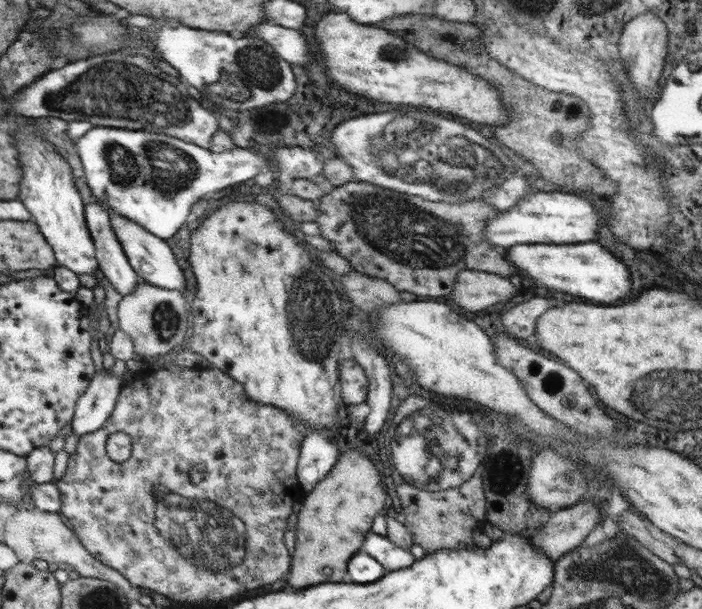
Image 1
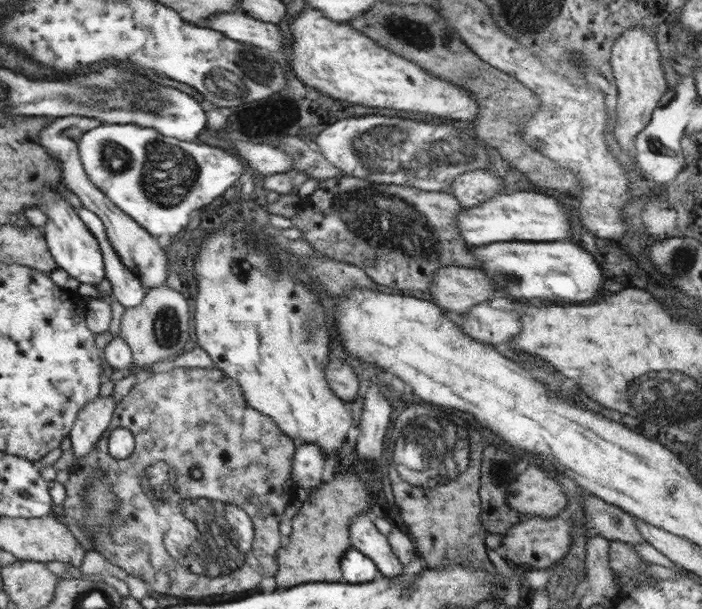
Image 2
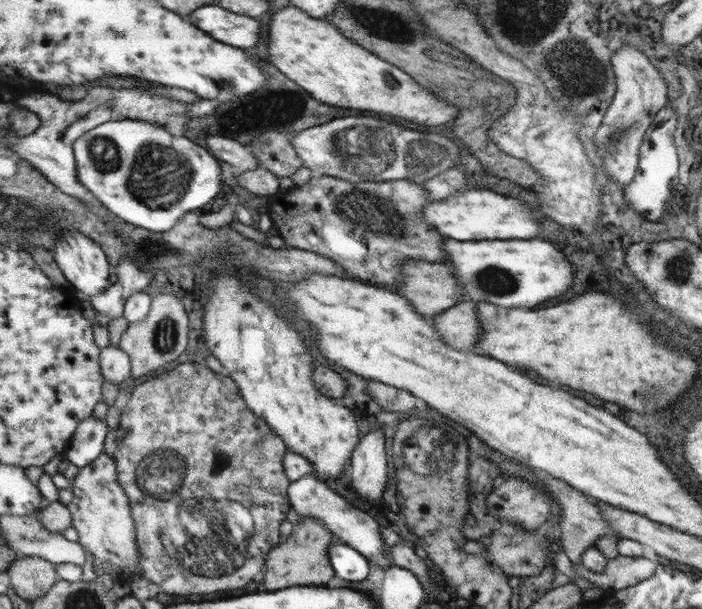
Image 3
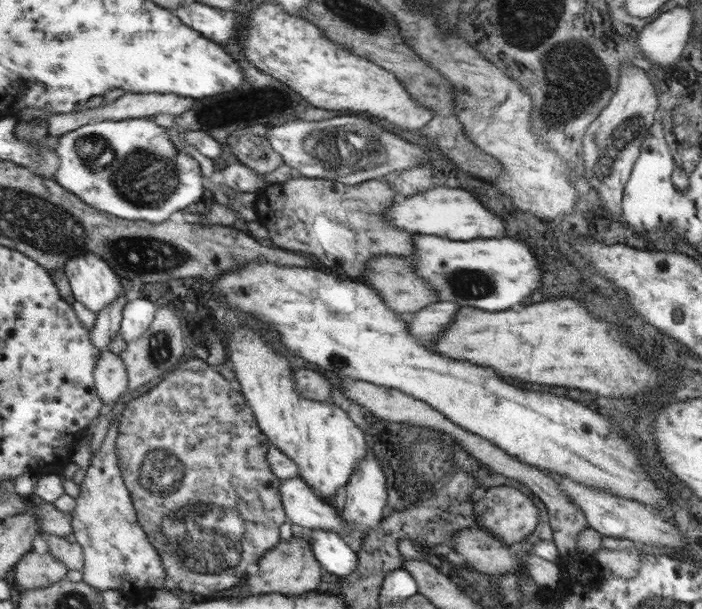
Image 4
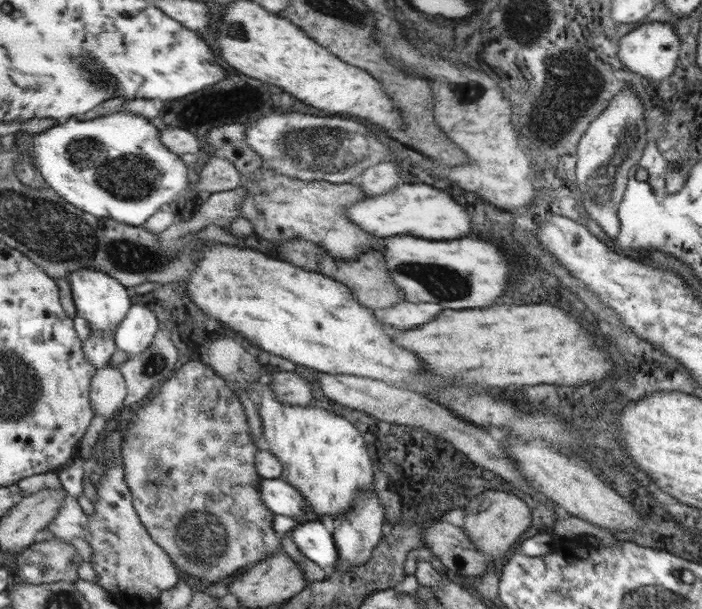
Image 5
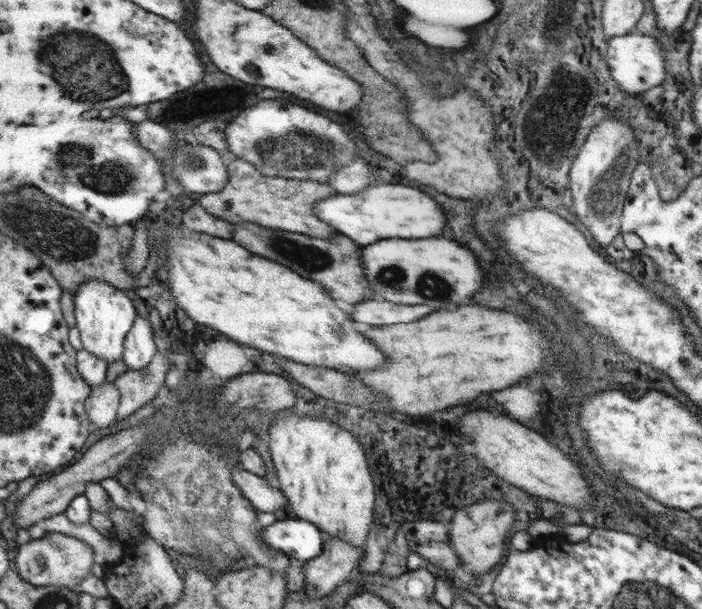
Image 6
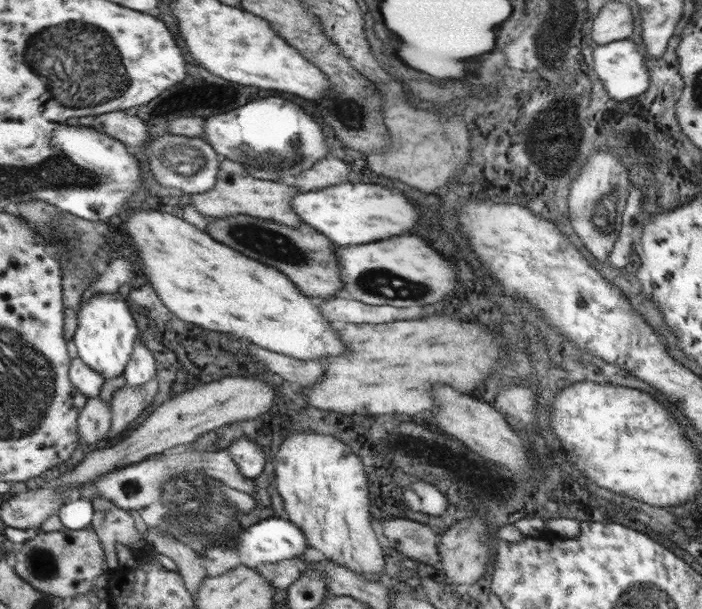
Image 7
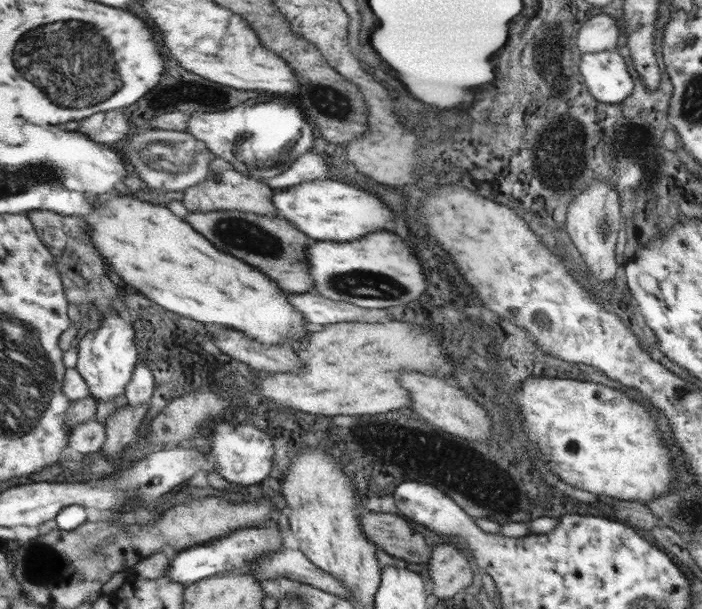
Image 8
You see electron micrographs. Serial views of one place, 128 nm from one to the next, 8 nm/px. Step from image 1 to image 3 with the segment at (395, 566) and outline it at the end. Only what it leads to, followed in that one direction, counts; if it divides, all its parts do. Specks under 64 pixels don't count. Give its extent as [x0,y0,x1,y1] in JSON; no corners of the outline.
[285,474,390,570]

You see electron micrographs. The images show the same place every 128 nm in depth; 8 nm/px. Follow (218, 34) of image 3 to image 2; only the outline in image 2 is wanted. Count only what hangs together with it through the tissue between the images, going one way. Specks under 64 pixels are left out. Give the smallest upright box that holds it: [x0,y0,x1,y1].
[207,14,285,53]

